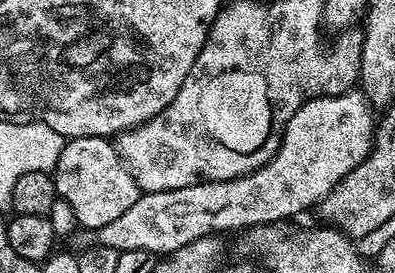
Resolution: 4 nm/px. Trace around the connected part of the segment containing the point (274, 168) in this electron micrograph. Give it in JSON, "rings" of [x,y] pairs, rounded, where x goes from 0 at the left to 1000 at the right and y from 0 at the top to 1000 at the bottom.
{"rings":[[[914,330],[863,337],[858,352],[813,352],[780,366],[739,418],[724,454],[724,487],[714,495],[714,531],[704,560],[663,615],[651,615],[625,645],[600,645],[585,659],[524,659],[516,674],[489,674],[446,696],[413,703],[359,703],[304,799],[273,813],[273,828],[253,828],[225,842],[190,846],[182,864],[190,912],[205,916],[251,894],[284,916],[322,923],[324,916],[375,916],[392,930],[418,930],[456,916],[456,901],[476,901],[476,886],[496,886],[534,857],[575,857],[590,835],[620,842],[648,835],[656,821],[699,821],[724,813],[732,791],[754,791],[813,747],[815,729],[876,648],[911,593],[927,586],[937,535],[952,495],[949,399]]]}

